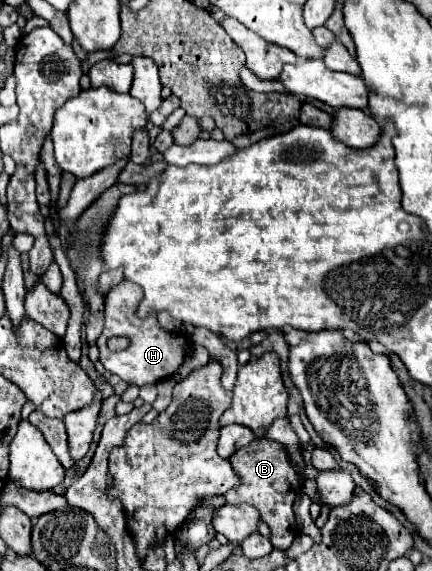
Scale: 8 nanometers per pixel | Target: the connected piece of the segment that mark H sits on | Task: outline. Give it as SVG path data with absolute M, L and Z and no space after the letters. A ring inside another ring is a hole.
M123 279L119 285L115 285L105 297L105 327L97 339L97 345L101 351L101 363L107 367L107 371L119 375L129 385L139 385L139 387L151 385L151 383L157 383L159 379L175 375L189 351L187 337L183 337L183 333L177 333L177 331L175 333L165 331L159 325L157 315L137 317L137 307L141 299L143 299L141 287L131 283L129 279ZM111 337L127 337L131 345L125 351L111 353L107 349L107 341Z

